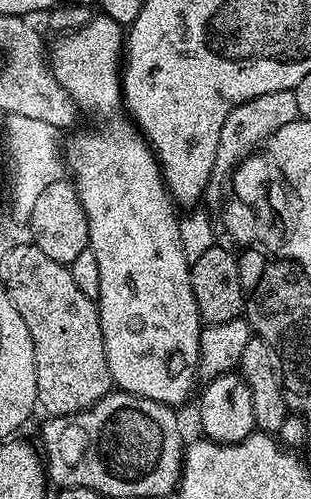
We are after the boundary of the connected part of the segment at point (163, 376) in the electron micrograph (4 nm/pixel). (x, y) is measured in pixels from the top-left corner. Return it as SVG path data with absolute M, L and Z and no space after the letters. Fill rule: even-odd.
M94 16L79 32L67 34L56 39L57 43L51 46L51 53L48 55L49 64L53 68L55 80L69 94L78 111L94 114L101 127L94 134L81 134L78 138L68 139L67 152L72 159L67 166L73 169L71 181L77 188L77 195L83 204L83 212L87 216L87 228L89 229L89 249L92 250L95 261L99 268L99 290L95 299L97 311L99 312L99 324L103 328L103 344L107 352L107 368L111 368L113 385L117 390L125 390L135 396L143 396L147 400L155 400L163 403L164 406L180 407L180 402L189 398L193 390L193 377L198 377L201 365L201 353L199 342L201 340L201 313L195 304L195 292L191 292L191 276L189 275L190 262L185 255L183 240L181 239L181 224L179 214L176 214L175 203L169 196L169 187L165 184L161 163L154 151L151 149L146 137L137 129L136 125L123 113L123 95L121 92L121 76L123 73L123 51L127 41L126 31L115 20L104 16Z

